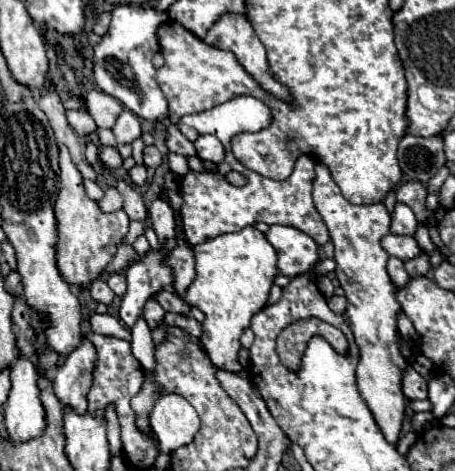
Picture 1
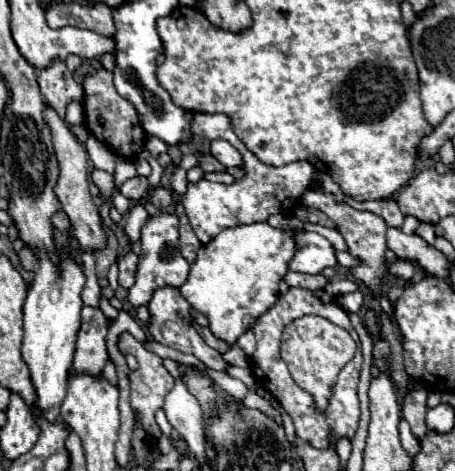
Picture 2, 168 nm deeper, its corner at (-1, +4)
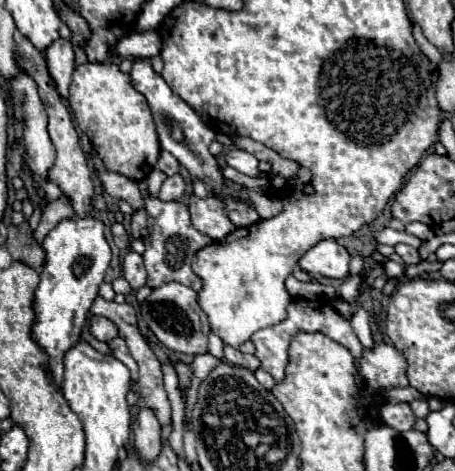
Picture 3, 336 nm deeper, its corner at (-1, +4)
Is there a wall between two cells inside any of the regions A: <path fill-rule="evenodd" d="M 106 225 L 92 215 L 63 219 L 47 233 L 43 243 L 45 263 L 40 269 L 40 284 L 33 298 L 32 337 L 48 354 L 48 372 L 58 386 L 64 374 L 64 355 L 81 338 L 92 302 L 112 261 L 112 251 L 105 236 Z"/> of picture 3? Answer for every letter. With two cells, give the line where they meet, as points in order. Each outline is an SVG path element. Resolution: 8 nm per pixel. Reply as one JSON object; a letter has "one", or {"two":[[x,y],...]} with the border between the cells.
{"A":"one"}

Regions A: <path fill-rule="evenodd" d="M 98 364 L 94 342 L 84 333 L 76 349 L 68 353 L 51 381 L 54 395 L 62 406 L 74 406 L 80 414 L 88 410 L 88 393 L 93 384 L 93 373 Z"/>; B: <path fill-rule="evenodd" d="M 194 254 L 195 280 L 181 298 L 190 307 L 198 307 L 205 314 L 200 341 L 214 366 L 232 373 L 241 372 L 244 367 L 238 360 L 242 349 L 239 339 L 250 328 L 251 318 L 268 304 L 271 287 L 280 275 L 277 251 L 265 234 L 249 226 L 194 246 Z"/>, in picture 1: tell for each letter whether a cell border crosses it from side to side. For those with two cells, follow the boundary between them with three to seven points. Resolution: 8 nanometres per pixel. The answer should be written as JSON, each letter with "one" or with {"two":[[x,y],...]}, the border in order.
{"A":"one","B":"one"}

